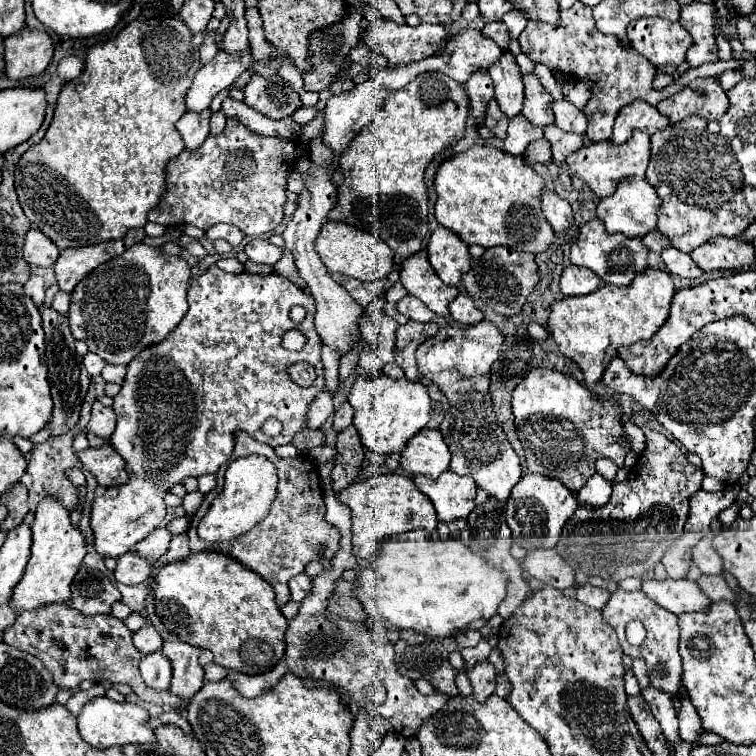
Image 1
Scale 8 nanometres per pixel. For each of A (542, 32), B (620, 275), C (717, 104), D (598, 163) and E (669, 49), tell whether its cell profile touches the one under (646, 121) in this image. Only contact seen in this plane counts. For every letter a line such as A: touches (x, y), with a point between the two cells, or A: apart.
A: touches (627, 105)
B: apart
C: touches (663, 115)
D: touches (630, 138)
E: apart

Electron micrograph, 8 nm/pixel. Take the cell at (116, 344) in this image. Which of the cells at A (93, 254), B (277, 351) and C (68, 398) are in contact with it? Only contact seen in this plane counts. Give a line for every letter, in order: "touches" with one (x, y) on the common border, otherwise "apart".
A: touches (103, 263)
B: touches (172, 330)
C: touches (70, 328)

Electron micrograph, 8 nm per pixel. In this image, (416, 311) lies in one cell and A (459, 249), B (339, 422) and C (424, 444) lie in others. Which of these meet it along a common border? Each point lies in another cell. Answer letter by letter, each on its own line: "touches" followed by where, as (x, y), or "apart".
A: apart
B: apart
C: apart

